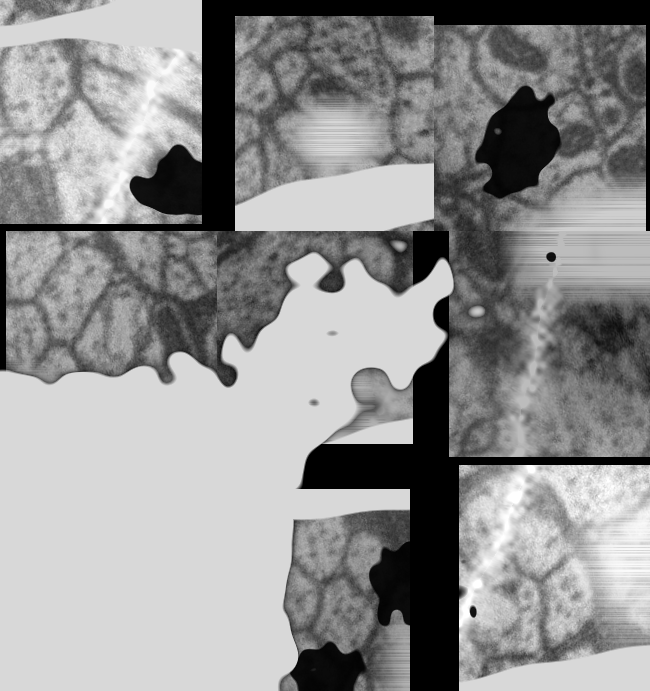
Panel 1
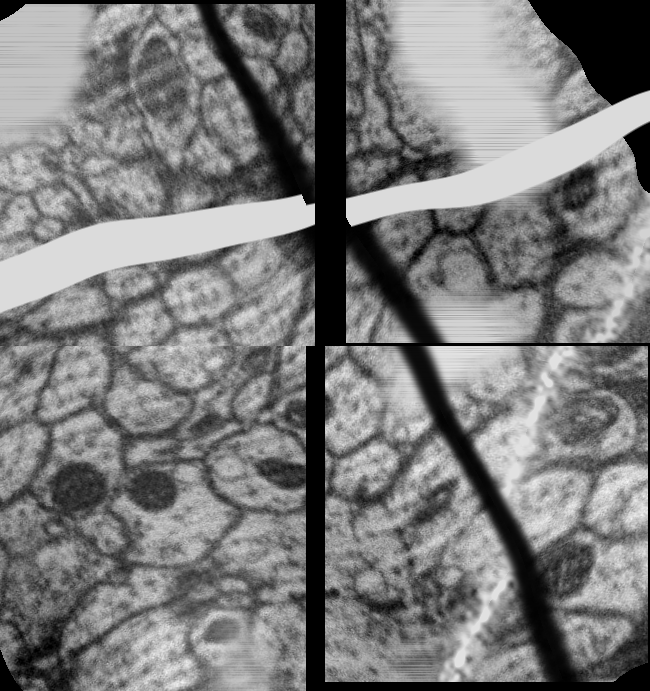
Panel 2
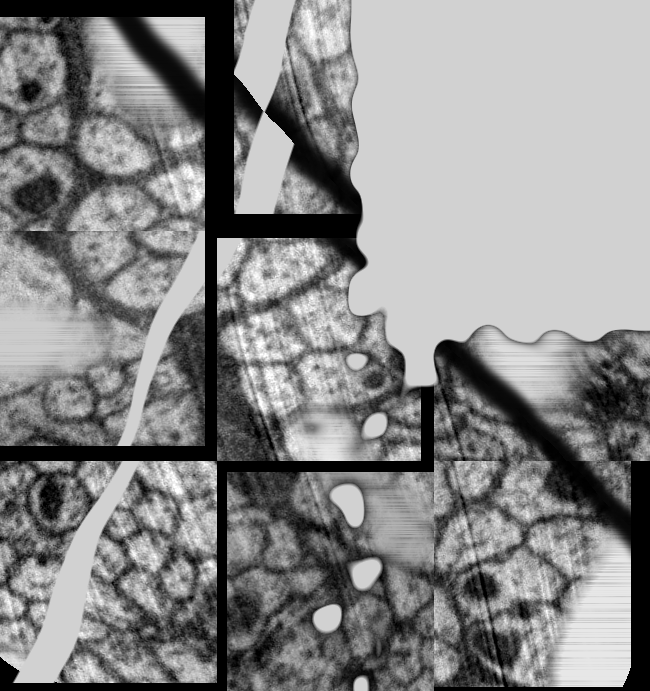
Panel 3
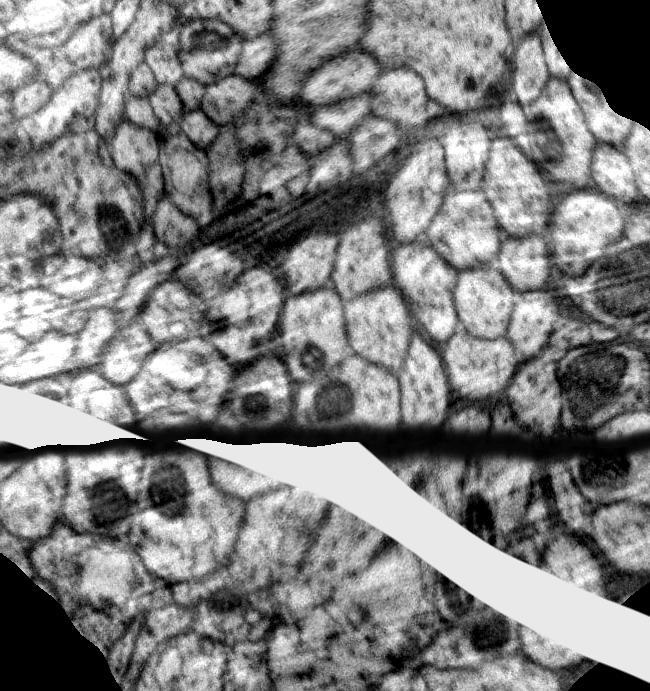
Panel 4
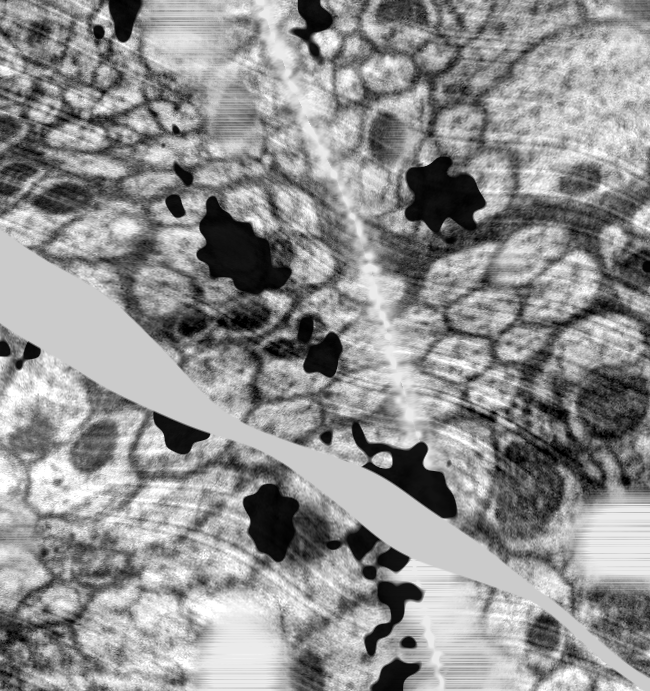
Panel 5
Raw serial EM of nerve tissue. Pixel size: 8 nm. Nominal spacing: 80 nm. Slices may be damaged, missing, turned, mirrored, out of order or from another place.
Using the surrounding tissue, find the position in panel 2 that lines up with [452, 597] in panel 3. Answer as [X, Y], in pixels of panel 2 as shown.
[50, 338]

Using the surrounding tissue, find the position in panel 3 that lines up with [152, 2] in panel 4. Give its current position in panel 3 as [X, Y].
[34, 586]

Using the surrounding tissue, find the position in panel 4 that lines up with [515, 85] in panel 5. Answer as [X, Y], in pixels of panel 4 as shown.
[375, 31]

